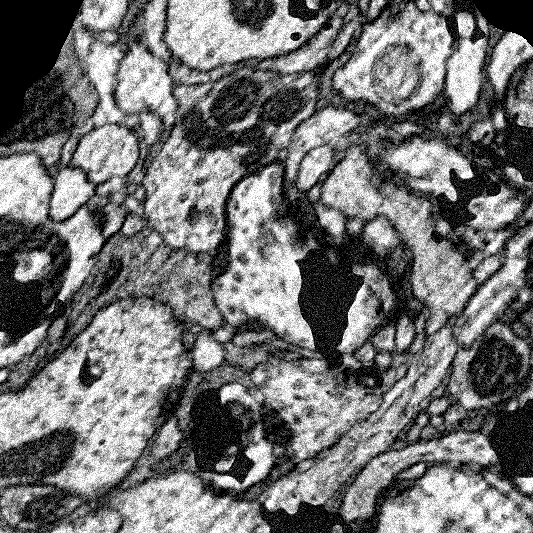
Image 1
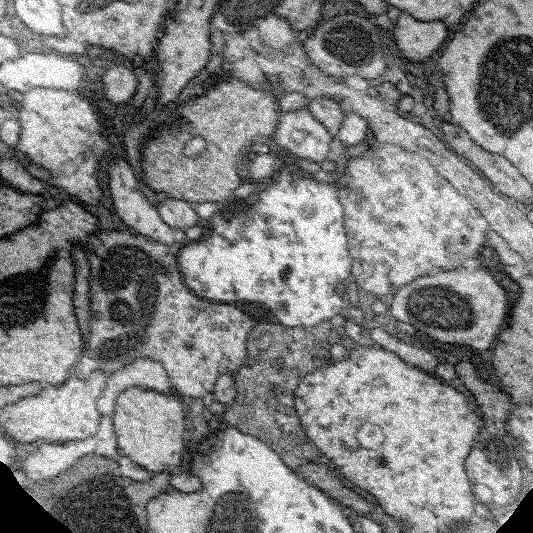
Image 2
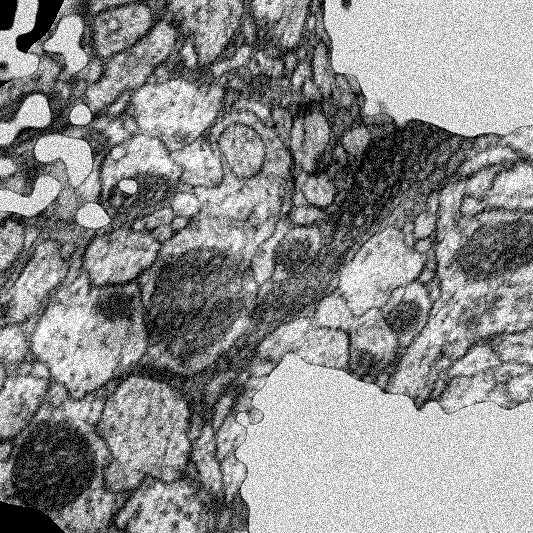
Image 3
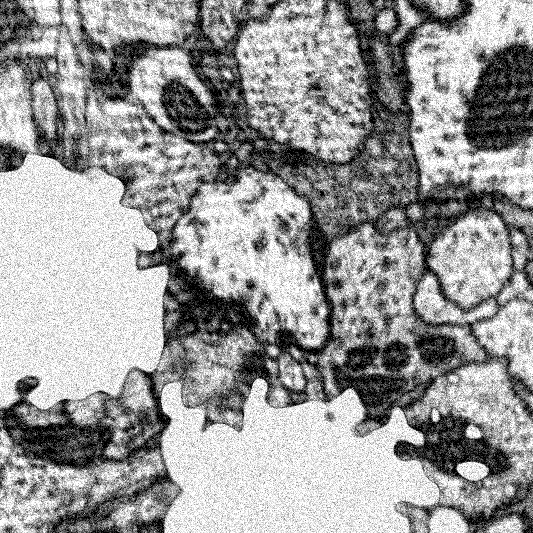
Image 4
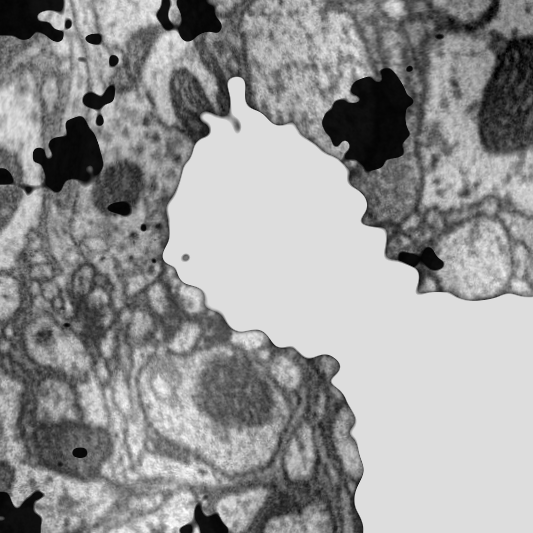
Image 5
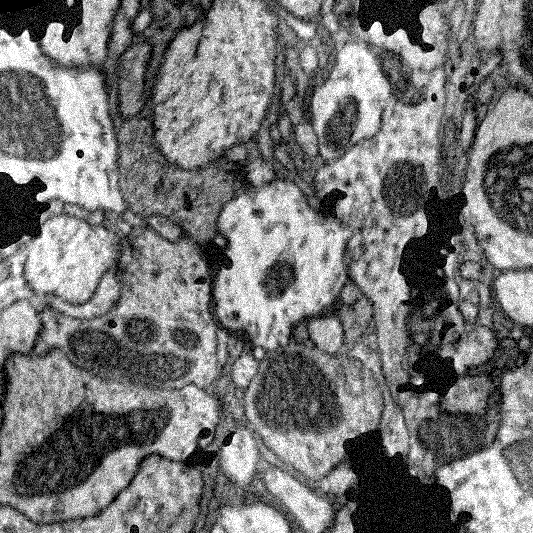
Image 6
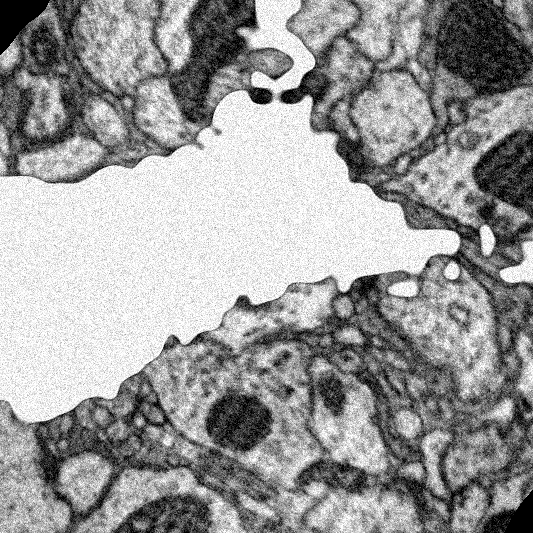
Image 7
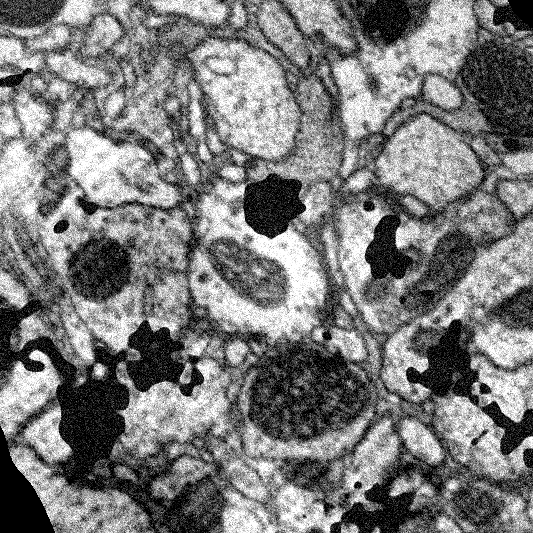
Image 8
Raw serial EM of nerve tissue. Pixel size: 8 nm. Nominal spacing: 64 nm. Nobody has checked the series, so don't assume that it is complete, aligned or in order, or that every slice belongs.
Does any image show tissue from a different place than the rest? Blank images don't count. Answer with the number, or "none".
3

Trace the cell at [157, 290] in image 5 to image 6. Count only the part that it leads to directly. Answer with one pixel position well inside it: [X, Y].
[349, 294]

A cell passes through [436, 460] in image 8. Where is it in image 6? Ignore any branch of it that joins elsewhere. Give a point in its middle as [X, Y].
[240, 454]

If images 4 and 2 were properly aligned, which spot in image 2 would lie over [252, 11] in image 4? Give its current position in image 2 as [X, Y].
[478, 439]

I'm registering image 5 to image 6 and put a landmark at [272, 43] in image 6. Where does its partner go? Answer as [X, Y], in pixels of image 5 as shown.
[255, 36]

